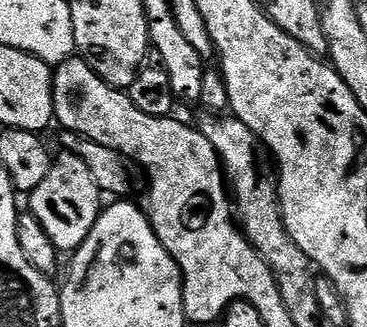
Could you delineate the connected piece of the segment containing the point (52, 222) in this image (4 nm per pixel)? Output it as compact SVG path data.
M61 151L52 161L50 174L46 174L42 186L30 193L30 211L42 222L42 230L50 234L50 242L59 248L61 253L72 254L82 246L82 242L90 234L94 222L102 211L102 193L96 184L96 176L86 166L81 156L72 152Z

